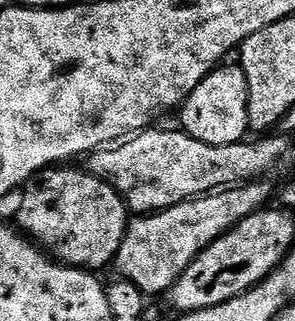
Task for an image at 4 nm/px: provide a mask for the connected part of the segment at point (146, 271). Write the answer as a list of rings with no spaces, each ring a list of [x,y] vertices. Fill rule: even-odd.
[[[261,180],[258,182],[246,182],[242,186],[230,186],[226,190],[217,190],[210,194],[205,194],[199,198],[191,198],[189,202],[179,202],[176,206],[172,206],[169,210],[162,210],[155,214],[146,214],[143,216],[136,216],[128,223],[128,230],[124,233],[124,239],[122,244],[118,248],[116,253],[116,261],[114,263],[114,270],[117,270],[119,277],[126,282],[132,282],[145,296],[152,296],[152,294],[160,294],[163,292],[171,291],[172,286],[182,276],[182,272],[186,272],[186,268],[190,268],[190,264],[196,259],[196,257],[205,250],[207,246],[214,240],[218,240],[225,234],[226,231],[231,230],[233,226],[237,226],[242,220],[246,220],[246,216],[251,214],[257,214],[259,210],[265,209],[269,205],[268,197],[273,197],[274,186],[272,190],[271,181]]]

